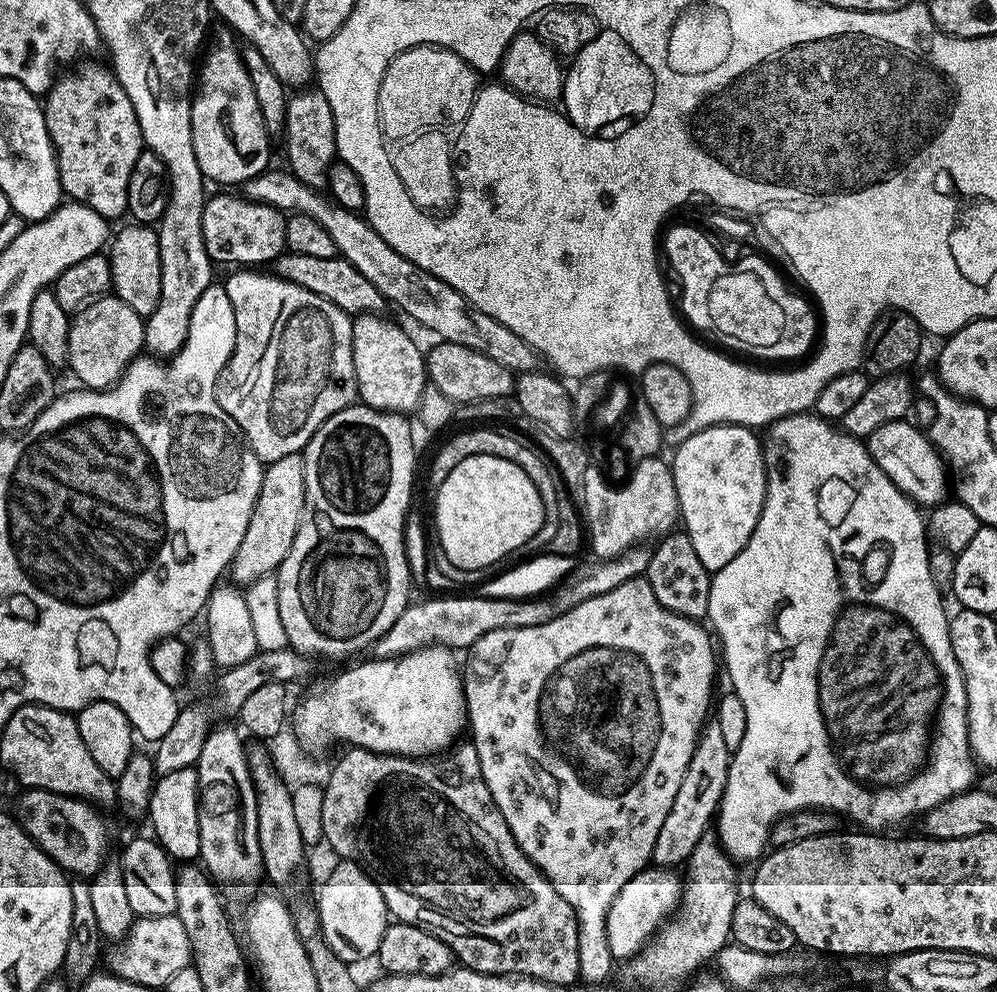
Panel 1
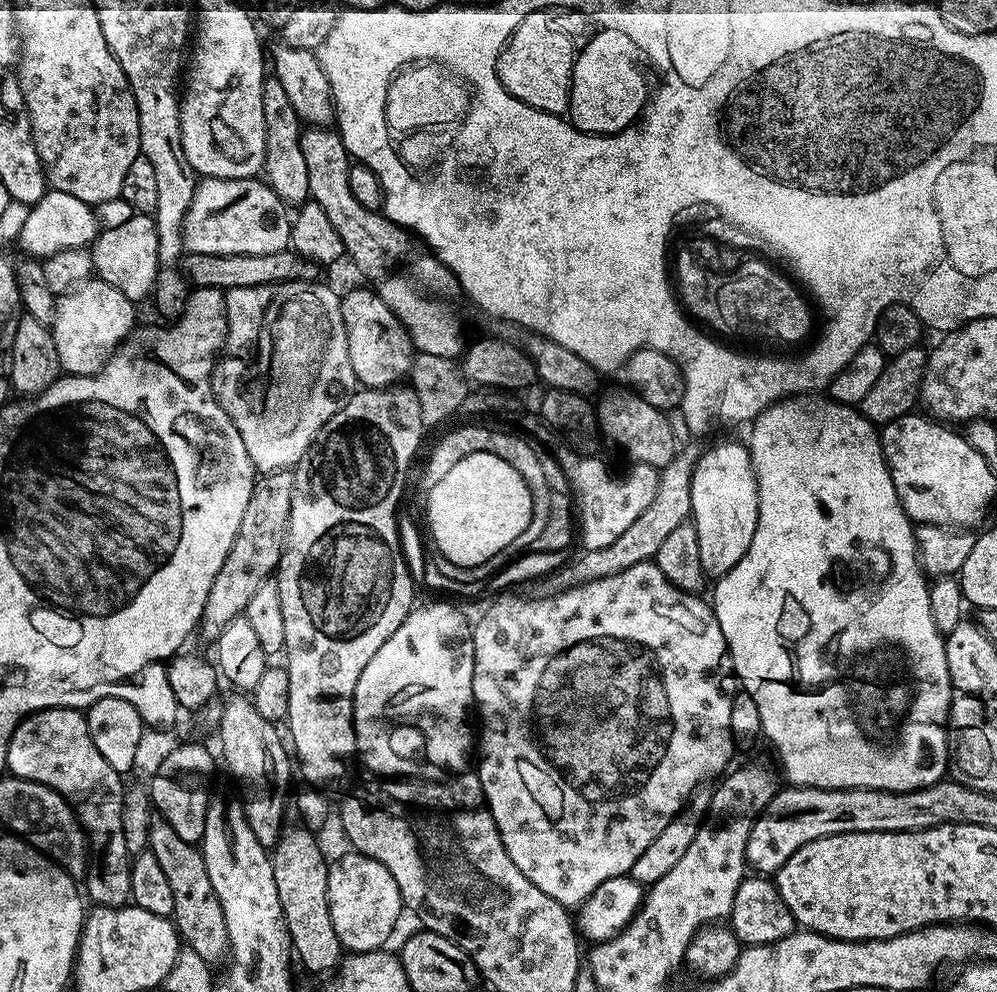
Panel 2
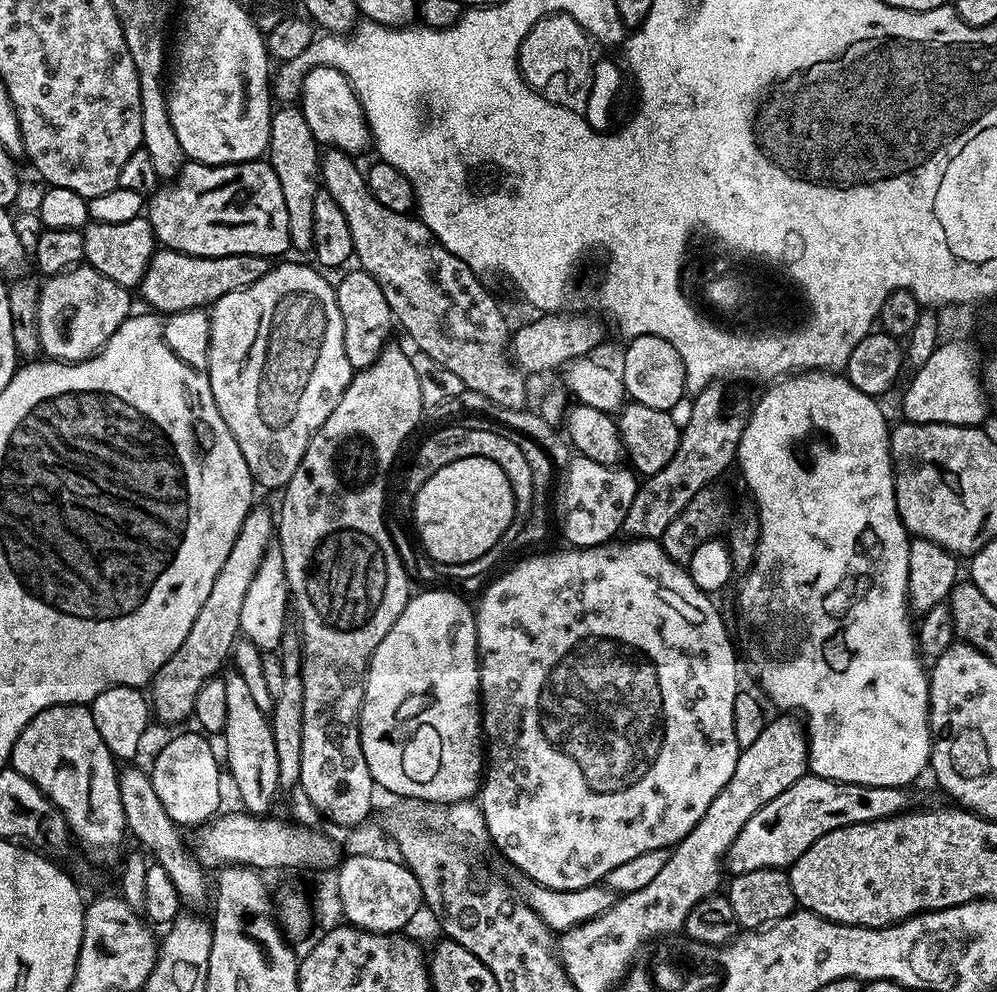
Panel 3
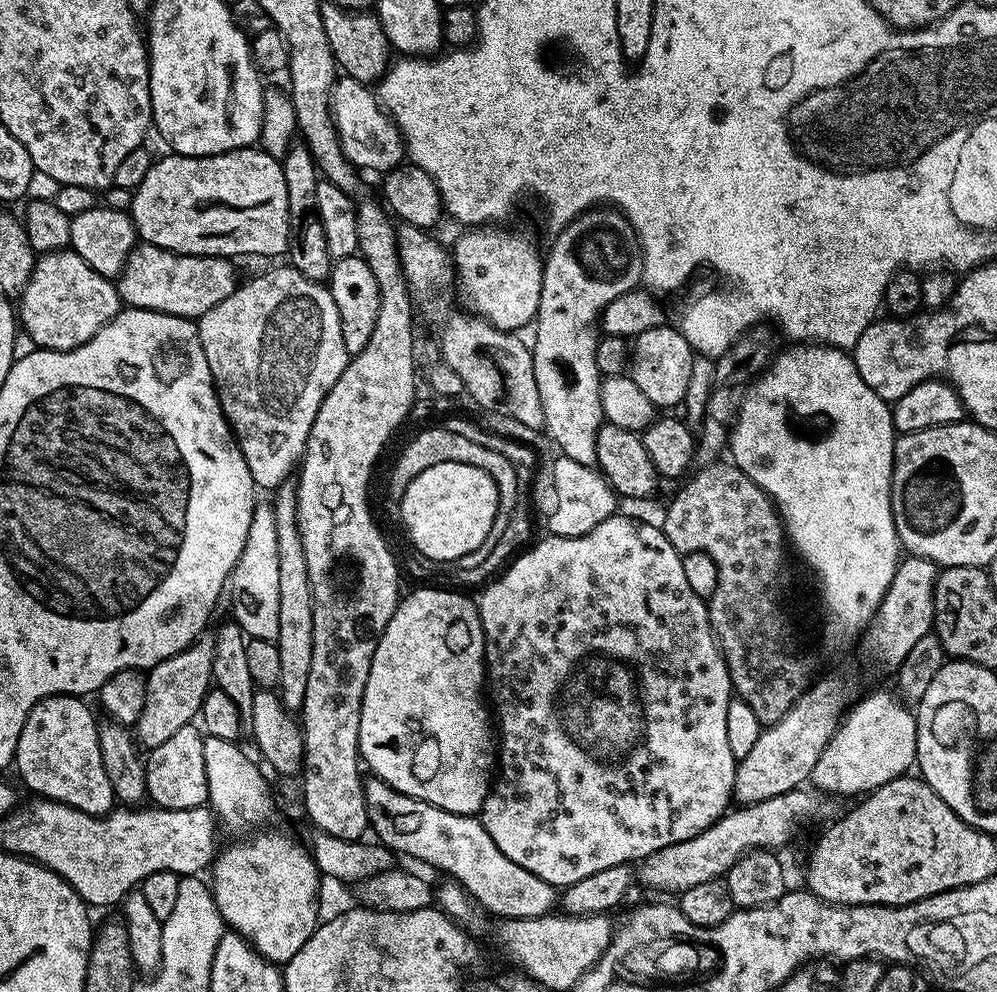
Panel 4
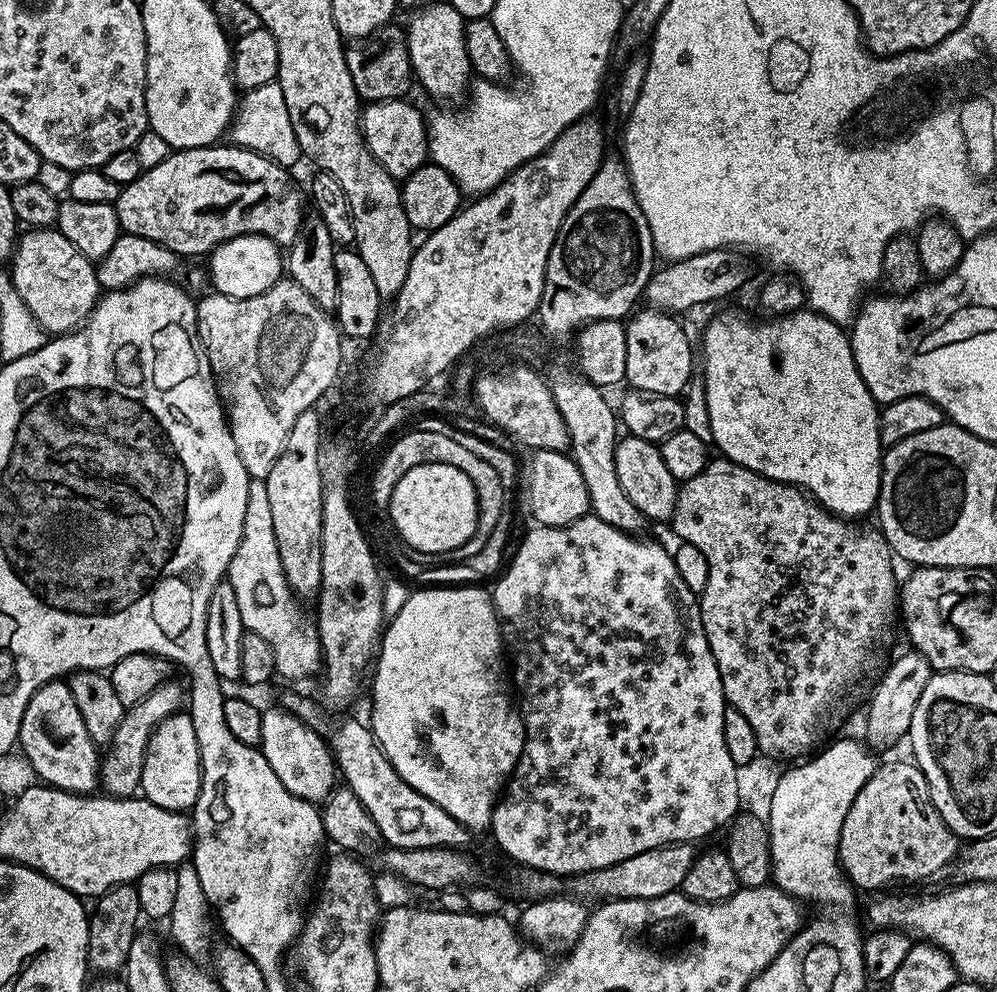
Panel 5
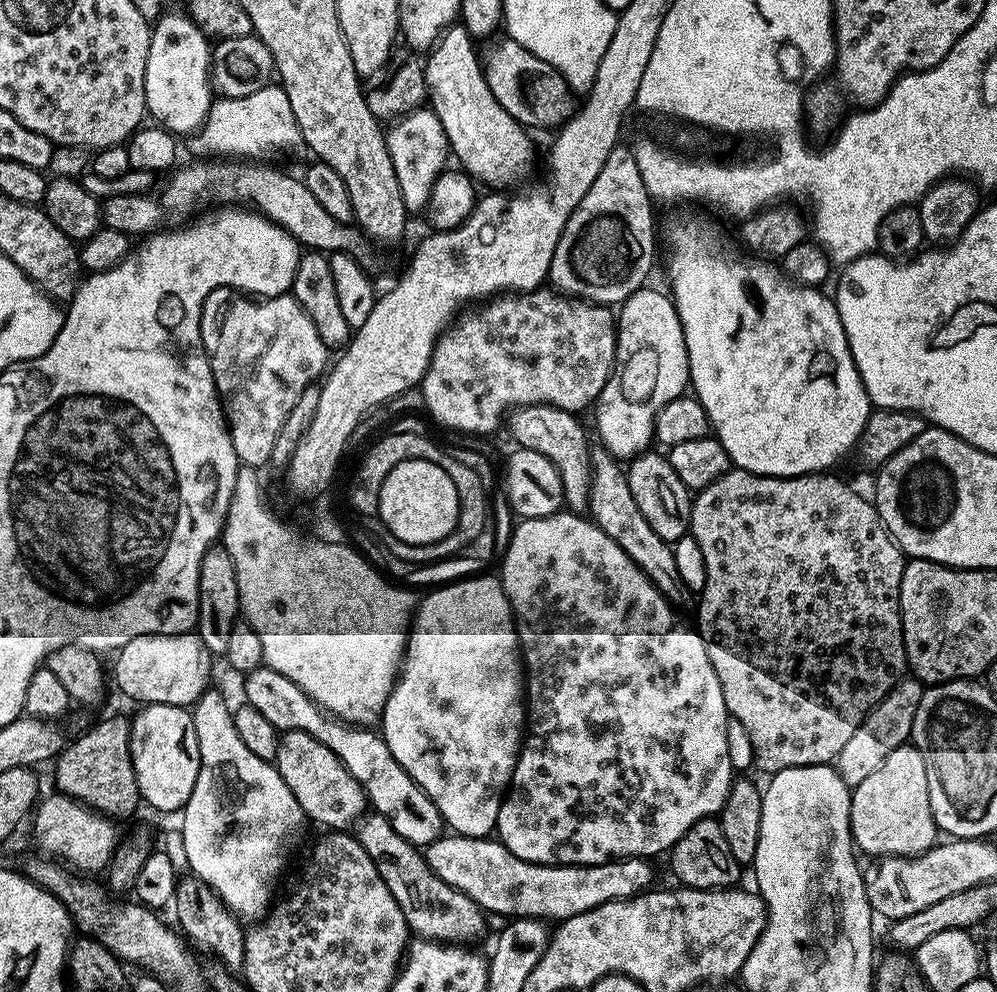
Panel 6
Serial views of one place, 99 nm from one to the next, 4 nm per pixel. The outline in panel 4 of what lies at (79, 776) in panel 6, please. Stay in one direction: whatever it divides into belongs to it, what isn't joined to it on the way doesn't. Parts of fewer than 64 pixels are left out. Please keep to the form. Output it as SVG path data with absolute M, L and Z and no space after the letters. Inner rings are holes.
M201 638L186 650L153 664L144 685L144 705L134 725L134 736L139 747L151 750L162 746L182 726L193 723L199 717L200 707L213 683L212 663L214 643Z

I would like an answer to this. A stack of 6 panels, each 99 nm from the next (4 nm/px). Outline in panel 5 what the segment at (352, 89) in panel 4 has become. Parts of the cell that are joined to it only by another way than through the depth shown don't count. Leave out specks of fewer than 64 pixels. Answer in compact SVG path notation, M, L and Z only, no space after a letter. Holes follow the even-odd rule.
M407 99L373 100L363 109L360 128L364 131L366 146L376 161L396 179L403 182L418 166L429 159L428 126L425 113L420 113Z

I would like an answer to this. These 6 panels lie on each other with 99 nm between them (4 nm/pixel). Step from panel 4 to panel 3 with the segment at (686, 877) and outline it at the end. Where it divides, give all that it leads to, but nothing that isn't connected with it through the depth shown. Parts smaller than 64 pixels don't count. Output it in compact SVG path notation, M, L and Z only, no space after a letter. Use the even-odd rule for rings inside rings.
M805 774L794 782L794 786L782 790L778 798L766 802L766 806L742 826L738 838L734 838L730 850L724 855L725 869L732 876L763 868L787 869L811 844L818 842L822 834L830 834L830 830L858 826L862 822L874 822L909 811L916 800L912 791L908 786L862 786Z

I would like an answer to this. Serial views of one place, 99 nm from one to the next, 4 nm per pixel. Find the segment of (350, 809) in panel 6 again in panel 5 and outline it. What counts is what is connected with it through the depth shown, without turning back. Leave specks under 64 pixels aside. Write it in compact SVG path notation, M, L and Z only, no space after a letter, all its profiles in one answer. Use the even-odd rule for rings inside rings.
M276 706L262 715L262 738L258 745L260 753L264 755L266 762L270 762L270 770L278 774L282 786L286 786L290 794L314 805L327 800L338 784L338 769L332 749L325 737L323 740L320 735L317 729L303 724L297 716L284 711L283 707Z

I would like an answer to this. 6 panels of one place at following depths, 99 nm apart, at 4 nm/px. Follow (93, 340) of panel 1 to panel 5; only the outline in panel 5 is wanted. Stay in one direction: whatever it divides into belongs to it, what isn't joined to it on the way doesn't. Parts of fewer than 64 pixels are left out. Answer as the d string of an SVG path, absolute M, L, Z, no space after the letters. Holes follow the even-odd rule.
M55 227L33 228L25 233L17 239L10 261L14 290L18 290L26 310L34 314L45 333L57 337L76 331L102 296L95 263L87 260L82 250L76 249Z

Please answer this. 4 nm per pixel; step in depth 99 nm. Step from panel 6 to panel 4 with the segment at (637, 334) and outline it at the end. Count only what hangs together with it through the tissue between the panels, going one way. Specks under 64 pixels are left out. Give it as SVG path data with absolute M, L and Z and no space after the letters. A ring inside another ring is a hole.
M661 326L648 328L642 335L635 337L630 348L630 375L638 382L638 390L654 402L657 409L672 410L675 404L684 400L688 392L688 383L692 380L692 347L686 342L679 327Z

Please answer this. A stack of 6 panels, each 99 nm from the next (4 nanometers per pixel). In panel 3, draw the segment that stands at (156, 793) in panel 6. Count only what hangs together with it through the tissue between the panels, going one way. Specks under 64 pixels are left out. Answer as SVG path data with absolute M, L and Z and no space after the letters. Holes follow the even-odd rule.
M199 731L180 732L173 740L168 740L160 748L156 761L150 767L150 778L154 782L154 790L170 818L181 829L192 830L197 826L208 823L221 811L220 808L220 772L222 776L222 764L218 759L218 752L212 749L212 744L207 735Z

